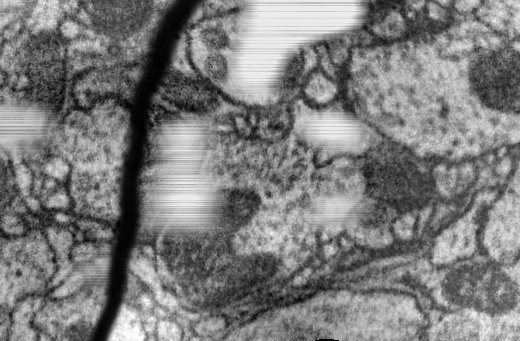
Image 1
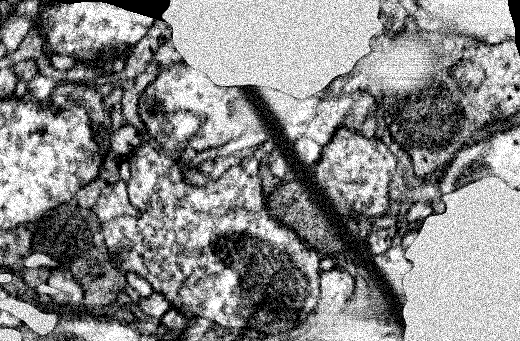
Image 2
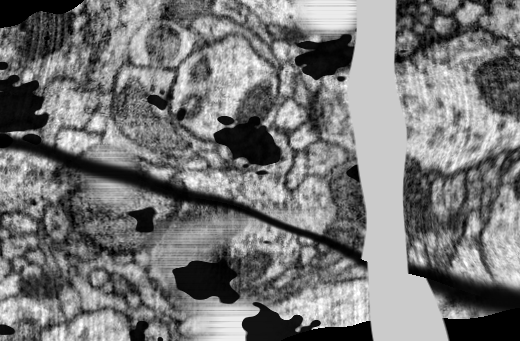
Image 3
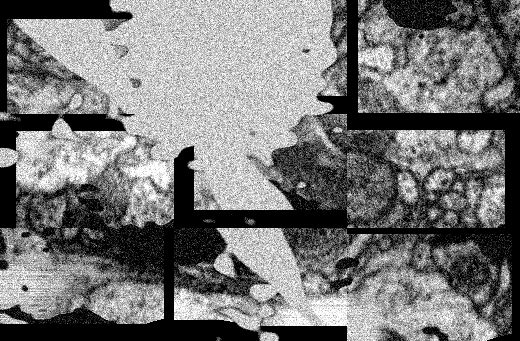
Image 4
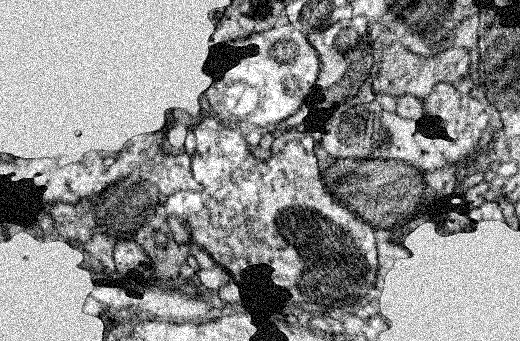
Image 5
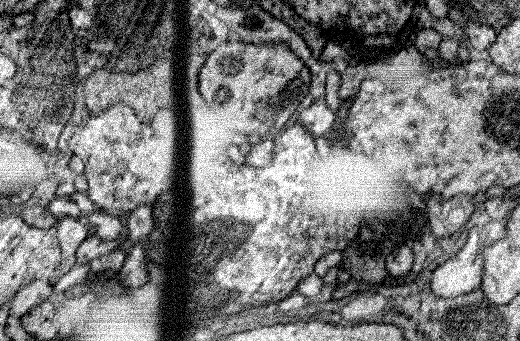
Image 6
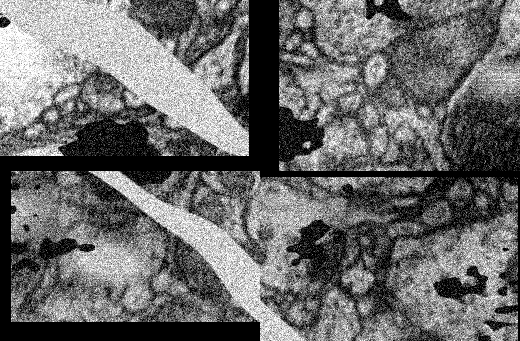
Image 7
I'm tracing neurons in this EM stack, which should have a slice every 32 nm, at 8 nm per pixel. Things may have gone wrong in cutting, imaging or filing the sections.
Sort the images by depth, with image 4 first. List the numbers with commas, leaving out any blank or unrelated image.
4, 3, 1, 7, 6, 2, 5

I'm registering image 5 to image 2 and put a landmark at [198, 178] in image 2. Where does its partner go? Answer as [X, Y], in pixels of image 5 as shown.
[260, 150]

